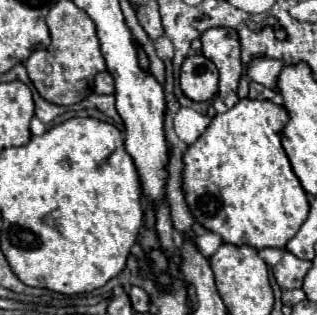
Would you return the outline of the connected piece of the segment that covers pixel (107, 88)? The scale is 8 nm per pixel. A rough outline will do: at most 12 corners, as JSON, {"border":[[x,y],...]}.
{"border":[[109,72],[95,78],[97,94],[113,94],[115,82]]}

